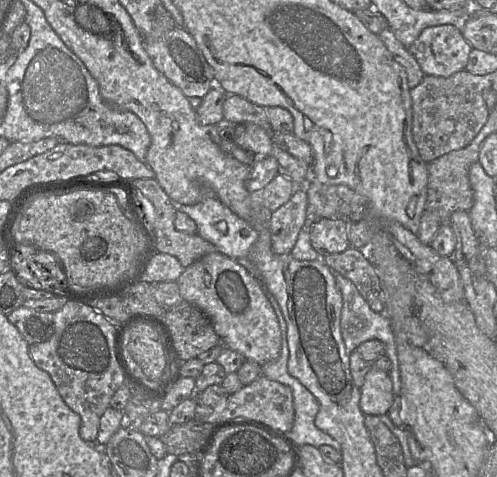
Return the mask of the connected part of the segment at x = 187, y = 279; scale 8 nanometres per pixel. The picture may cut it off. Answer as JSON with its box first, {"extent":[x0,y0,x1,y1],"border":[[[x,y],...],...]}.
{"extent":[176,251,281,365],"border":[[[216,251],[185,268],[176,282],[183,300],[199,308],[210,319],[223,345],[240,353],[246,360],[255,361],[260,365],[273,362],[279,357],[281,331],[277,315],[263,285],[243,265]]]}

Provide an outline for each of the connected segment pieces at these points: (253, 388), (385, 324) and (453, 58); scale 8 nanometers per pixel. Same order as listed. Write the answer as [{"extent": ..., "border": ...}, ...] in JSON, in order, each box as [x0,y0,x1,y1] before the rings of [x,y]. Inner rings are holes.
[{"extent":[195,374,294,433],"border":[[[263,374],[249,385],[234,394],[230,394],[225,403],[218,403],[213,408],[197,406],[195,418],[208,423],[219,423],[237,420],[250,423],[263,424],[271,429],[288,433],[294,422],[293,395],[290,387],[273,381]]]},{"extent":[334,272,401,397],"border":[[[334,272],[334,276],[336,285],[340,290],[343,298],[340,326],[346,351],[348,354],[350,354],[361,343],[372,339],[377,339],[383,342],[385,345],[385,355],[387,355],[392,363],[389,375],[392,381],[393,394],[394,397],[399,395],[401,391],[400,367],[395,344],[395,336],[390,319],[385,315],[385,313],[378,313],[373,311],[369,302],[367,302],[361,296],[356,286],[349,279],[342,276],[338,272]]]},{"extent":[408,24,472,77],"border":[[[444,24],[425,28],[408,50],[425,75],[449,77],[465,69],[472,46],[455,26]]]}]

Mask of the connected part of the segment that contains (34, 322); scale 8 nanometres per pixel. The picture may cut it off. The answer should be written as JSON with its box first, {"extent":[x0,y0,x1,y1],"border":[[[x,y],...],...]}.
{"extent":[7,306,54,345],"border":[[[24,306],[7,315],[29,345],[48,340],[54,332],[54,313],[39,312]]]}

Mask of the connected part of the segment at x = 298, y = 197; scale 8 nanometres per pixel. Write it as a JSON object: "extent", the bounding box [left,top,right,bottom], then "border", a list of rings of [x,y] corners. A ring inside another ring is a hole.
{"extent":[271,190,311,254],"border":[[[297,190],[287,203],[271,214],[272,251],[275,254],[290,253],[300,231],[311,222],[307,193],[304,190]]]}

